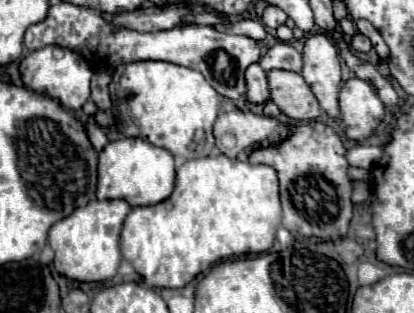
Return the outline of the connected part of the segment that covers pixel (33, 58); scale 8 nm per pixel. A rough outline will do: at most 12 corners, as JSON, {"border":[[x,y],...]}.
{"border":[[34,50],[20,62],[26,88],[66,110],[90,98],[92,68],[74,50]]}

